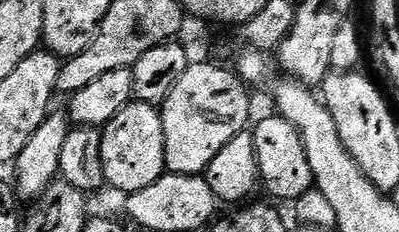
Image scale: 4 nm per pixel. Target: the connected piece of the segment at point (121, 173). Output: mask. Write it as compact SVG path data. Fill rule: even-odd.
M133 100L114 120L103 127L102 160L104 181L109 187L121 190L124 196L150 188L166 172L168 149L164 135L164 115L149 102Z

